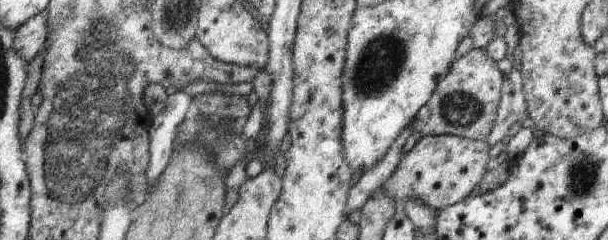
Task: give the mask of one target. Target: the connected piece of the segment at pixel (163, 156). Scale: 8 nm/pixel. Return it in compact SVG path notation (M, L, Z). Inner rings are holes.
M177 90L167 97L166 109L153 117L150 132L150 159L146 170L148 186L153 186L161 172L167 168L173 149L176 148L179 123L185 118L191 98Z

